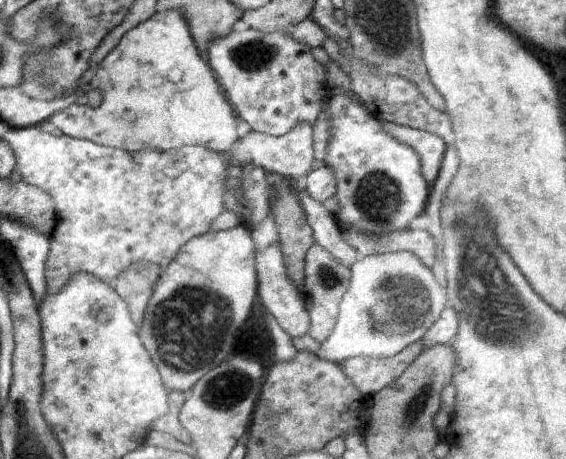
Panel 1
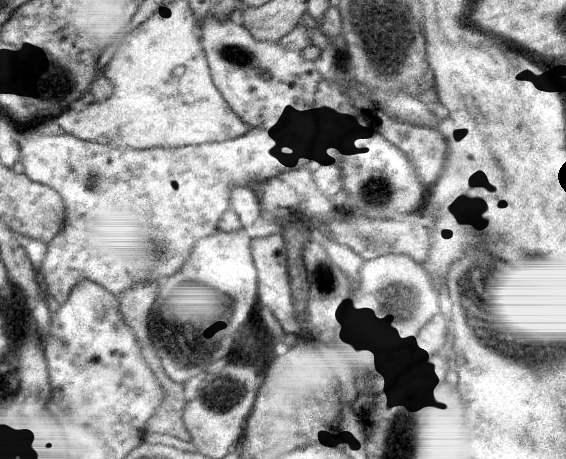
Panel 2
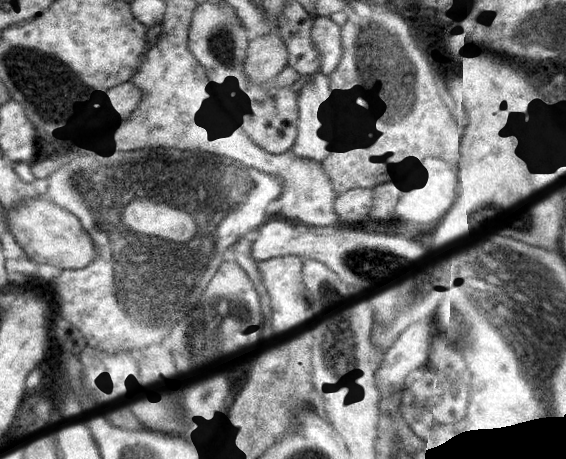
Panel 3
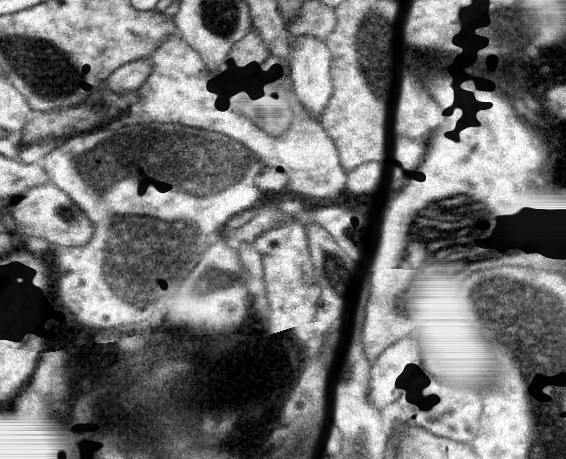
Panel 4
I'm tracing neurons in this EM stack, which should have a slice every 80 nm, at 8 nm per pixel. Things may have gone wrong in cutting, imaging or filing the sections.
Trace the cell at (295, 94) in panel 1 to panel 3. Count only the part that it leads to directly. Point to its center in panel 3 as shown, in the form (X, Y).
(269, 115)

